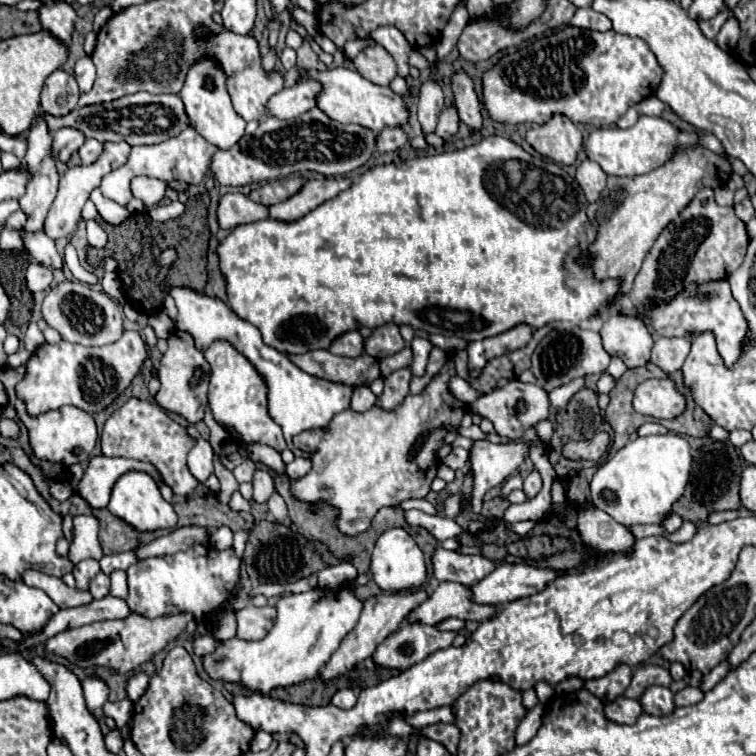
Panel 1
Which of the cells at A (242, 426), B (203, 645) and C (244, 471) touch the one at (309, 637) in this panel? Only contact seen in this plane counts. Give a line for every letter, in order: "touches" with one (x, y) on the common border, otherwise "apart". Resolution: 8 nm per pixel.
A: apart
B: touches (213, 653)
C: apart

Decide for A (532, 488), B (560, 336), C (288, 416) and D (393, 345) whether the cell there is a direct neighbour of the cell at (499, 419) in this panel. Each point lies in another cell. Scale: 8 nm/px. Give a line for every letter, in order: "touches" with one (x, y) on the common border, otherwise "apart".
A: apart
B: touches (542, 387)
C: apart
D: apart

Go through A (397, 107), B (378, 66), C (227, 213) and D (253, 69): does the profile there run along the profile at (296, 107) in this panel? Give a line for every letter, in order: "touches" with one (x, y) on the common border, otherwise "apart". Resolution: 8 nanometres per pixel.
A: touches (319, 82)
B: apart
C: apart
D: touches (270, 98)

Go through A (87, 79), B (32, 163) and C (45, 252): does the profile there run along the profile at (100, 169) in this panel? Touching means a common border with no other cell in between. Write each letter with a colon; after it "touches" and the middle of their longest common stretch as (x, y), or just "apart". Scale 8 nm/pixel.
A: apart
B: touches (51, 203)
C: touches (48, 235)

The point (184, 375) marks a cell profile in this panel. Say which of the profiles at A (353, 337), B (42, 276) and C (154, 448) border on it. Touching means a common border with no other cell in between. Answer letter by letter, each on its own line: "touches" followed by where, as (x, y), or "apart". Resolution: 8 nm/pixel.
A: apart
B: apart
C: touches (159, 406)

